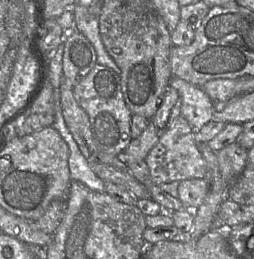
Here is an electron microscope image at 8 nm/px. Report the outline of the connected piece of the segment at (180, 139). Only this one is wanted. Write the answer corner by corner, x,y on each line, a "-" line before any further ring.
181,115
169,130
159,136
157,144
144,160
149,169
152,183
160,185
189,179
205,179
207,165
195,143
194,134
193,127

